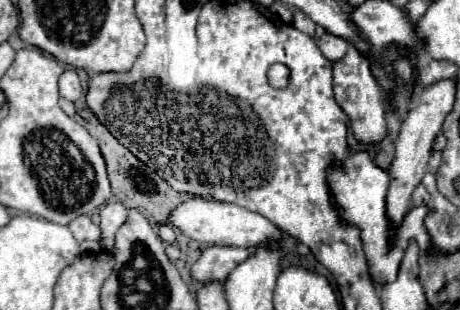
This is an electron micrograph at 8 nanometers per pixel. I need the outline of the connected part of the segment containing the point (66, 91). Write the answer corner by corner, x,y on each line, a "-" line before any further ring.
65,70
61,76
59,76
59,94
67,100
77,100
81,96
81,82
79,82
79,76
75,70

